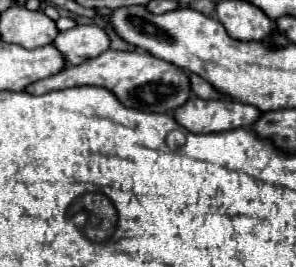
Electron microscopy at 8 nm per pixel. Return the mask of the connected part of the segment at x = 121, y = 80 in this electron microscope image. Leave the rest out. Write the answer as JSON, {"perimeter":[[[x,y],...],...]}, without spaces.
{"perimeter":[[[107,50],[97,58],[89,58],[89,62],[83,62],[79,66],[67,66],[65,70],[61,70],[61,74],[55,74],[53,78],[35,82],[33,86],[27,88],[27,92],[45,94],[51,90],[65,90],[73,86],[103,86],[113,90],[113,94],[117,94],[117,98],[121,98],[125,106],[133,106],[137,110],[153,110],[153,112],[173,112],[179,106],[183,106],[189,98],[193,98],[189,72],[177,68],[175,64],[159,60],[143,50],[133,50],[133,52]]]}

